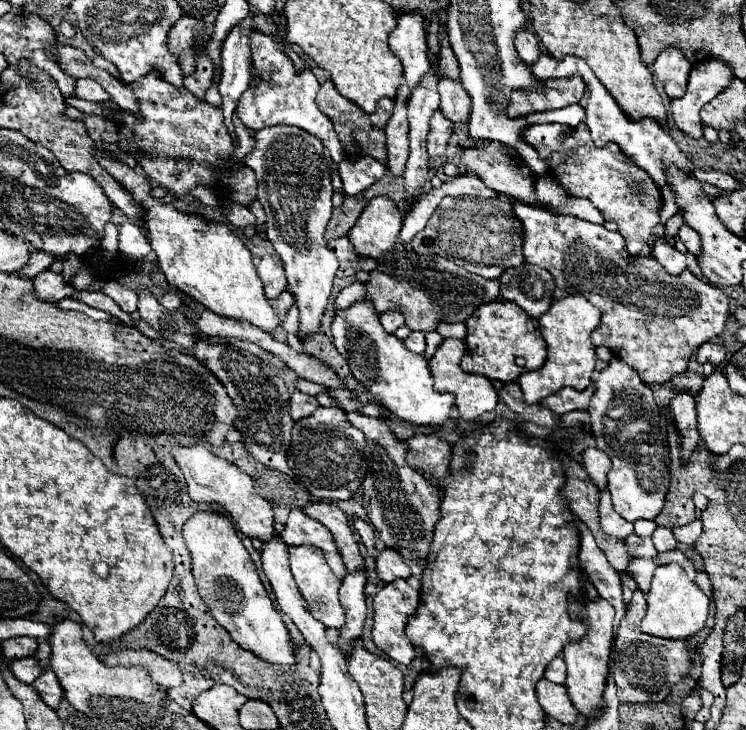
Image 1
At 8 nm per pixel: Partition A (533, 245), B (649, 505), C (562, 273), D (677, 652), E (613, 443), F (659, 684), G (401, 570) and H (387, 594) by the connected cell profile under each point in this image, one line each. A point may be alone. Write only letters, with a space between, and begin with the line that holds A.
A C
B E
D F
G
H

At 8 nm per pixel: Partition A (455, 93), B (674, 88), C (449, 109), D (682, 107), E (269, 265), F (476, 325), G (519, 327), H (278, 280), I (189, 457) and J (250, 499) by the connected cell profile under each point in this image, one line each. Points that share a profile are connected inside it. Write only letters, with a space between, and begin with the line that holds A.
A C
B
D
E H
F G
I J

